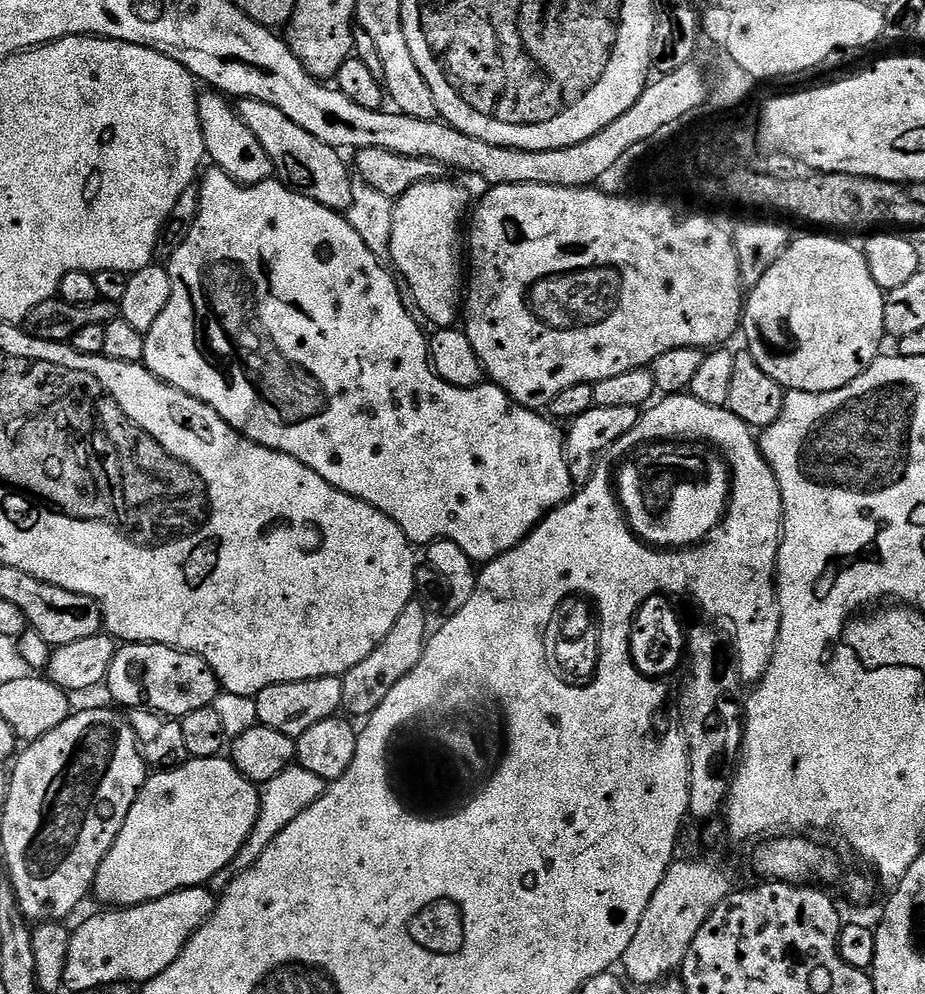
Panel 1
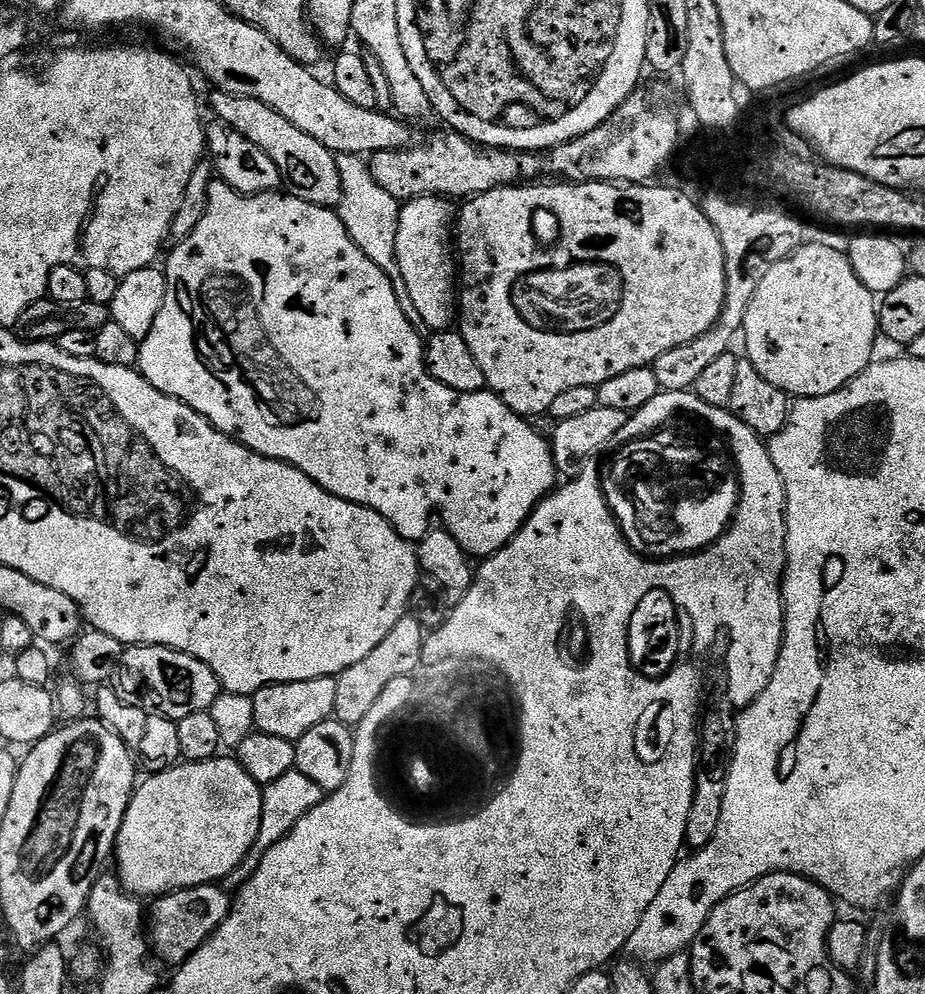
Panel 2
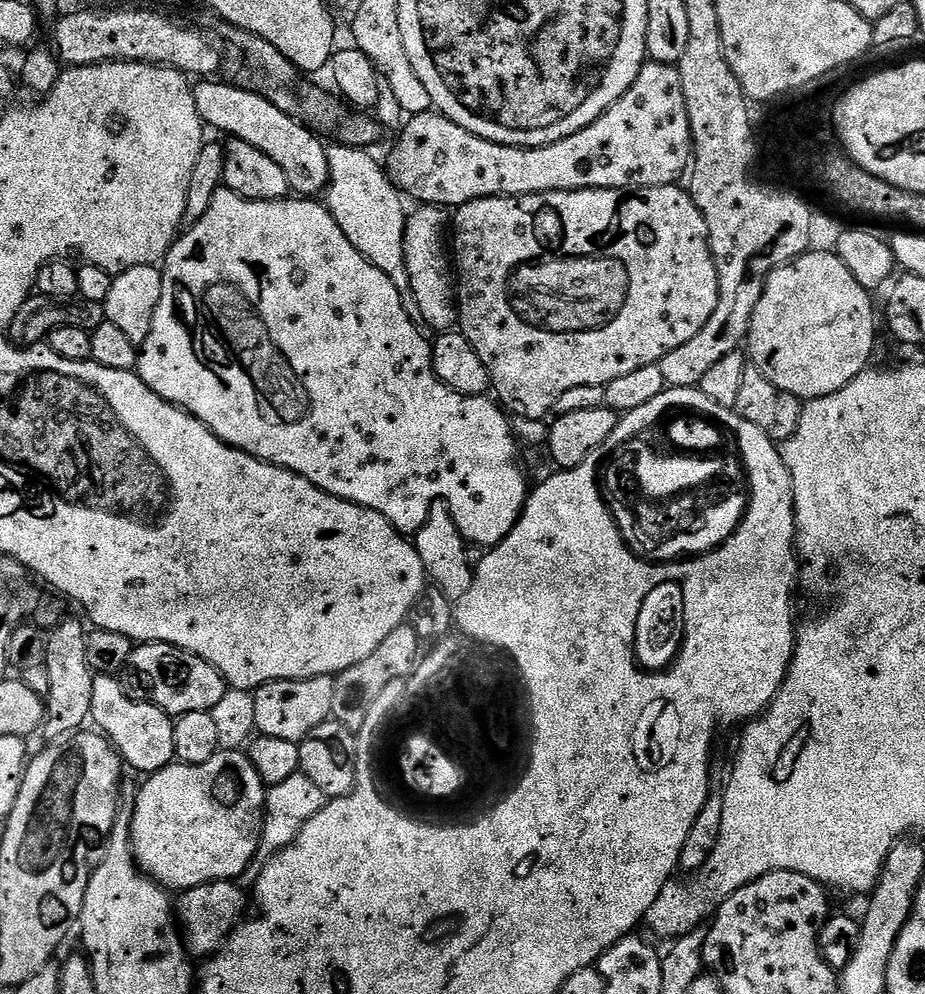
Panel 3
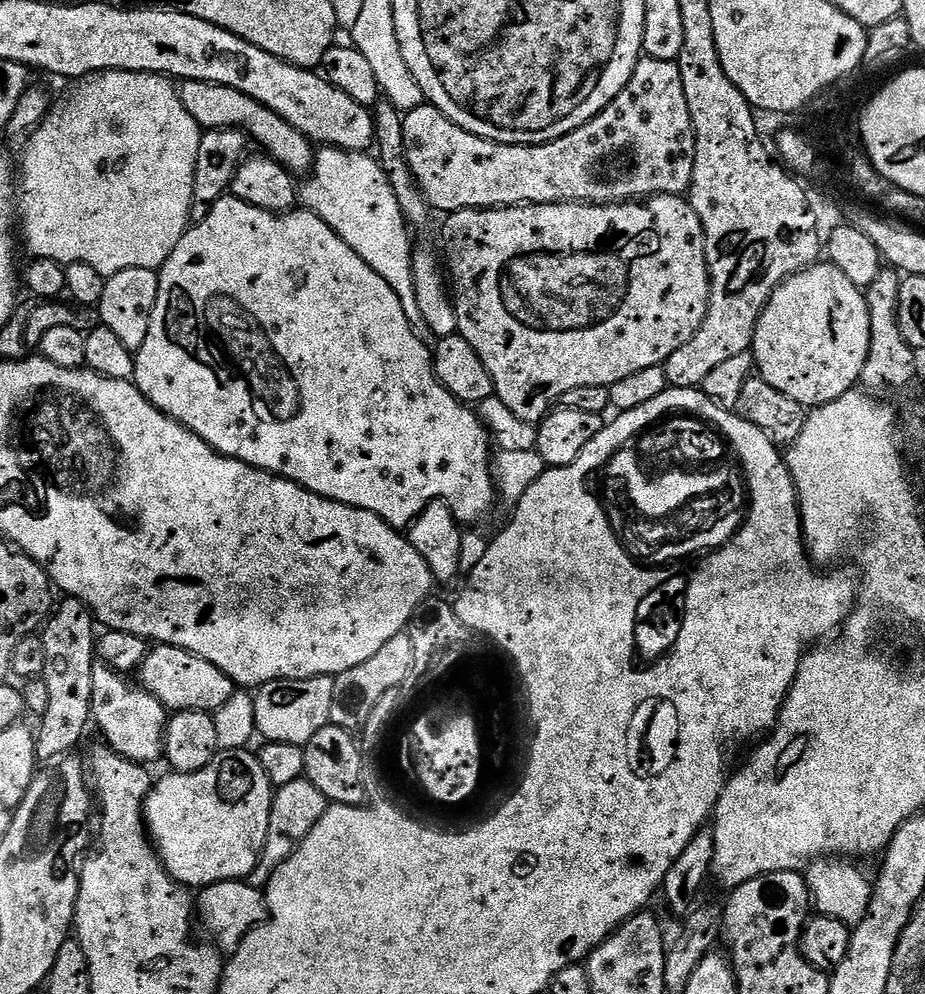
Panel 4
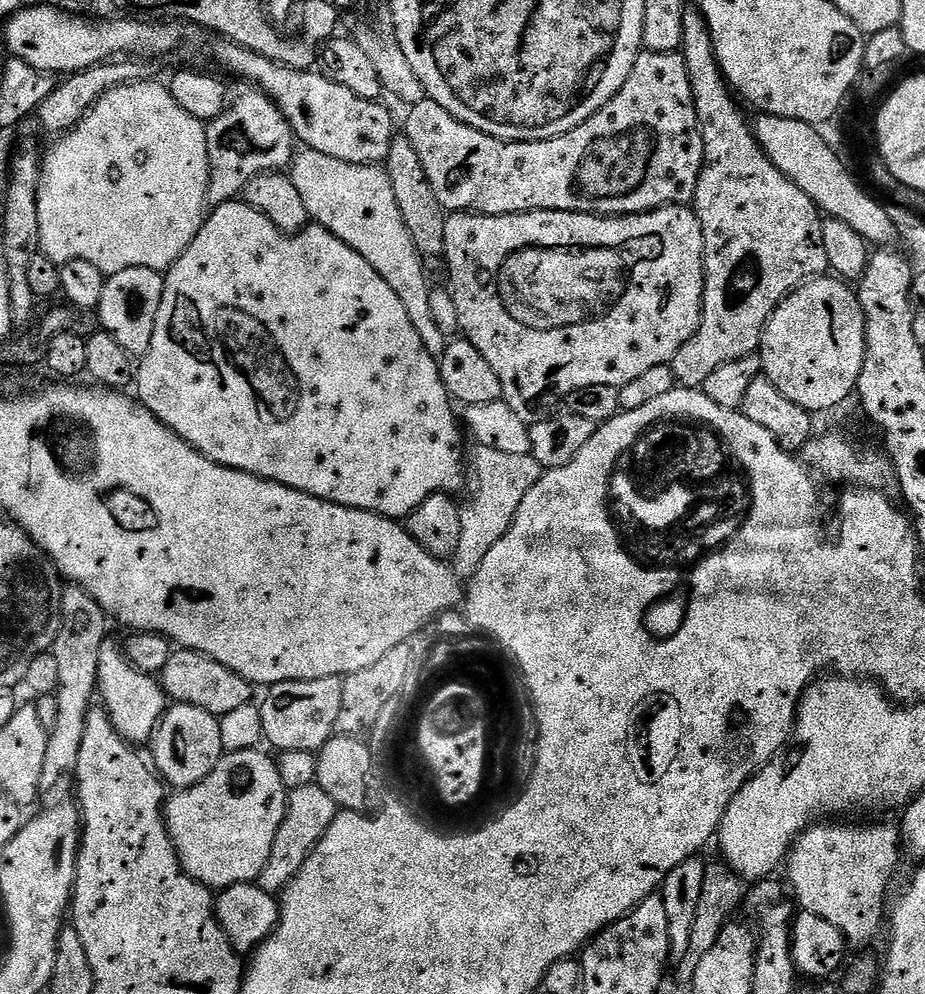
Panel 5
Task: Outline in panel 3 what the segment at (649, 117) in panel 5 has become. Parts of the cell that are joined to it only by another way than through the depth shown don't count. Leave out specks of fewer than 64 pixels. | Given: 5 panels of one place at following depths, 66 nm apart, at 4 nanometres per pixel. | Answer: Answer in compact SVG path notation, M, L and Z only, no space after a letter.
M651 62L645 63L643 70L640 71L634 82L634 86L630 86L630 90L626 90L626 94L622 94L622 98L618 98L618 102L614 102L614 106L607 108L588 128L584 128L572 136L562 138L557 144L546 144L542 148L516 148L513 144L495 144L470 134L470 130L458 126L449 116L441 116L435 110L423 112L417 116L408 116L402 128L403 132L404 137L393 146L392 153L388 156L388 164L386 160L387 176L409 201L411 201L410 199L420 200L416 202L424 206L439 206L445 210L455 210L462 207L466 202L474 202L491 196L525 196L526 194L538 194L539 192L573 192L574 190L586 190L587 188L627 188L631 190L676 184L679 181L679 176L682 175L681 177L683 177L689 171L690 161L694 156L690 118L686 114L686 98L682 94L682 78L680 77L679 67L674 64L653 64Z

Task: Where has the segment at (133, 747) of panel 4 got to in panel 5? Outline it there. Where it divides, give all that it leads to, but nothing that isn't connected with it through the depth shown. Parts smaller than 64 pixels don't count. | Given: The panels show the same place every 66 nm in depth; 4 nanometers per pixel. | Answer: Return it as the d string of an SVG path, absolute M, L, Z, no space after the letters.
M113 638L102 642L98 655L98 678L96 679L98 700L105 712L108 713L113 726L123 740L133 746L147 745L156 733L160 719L169 707L170 701L164 695L164 685L156 676L148 676L138 670L128 659L128 654L123 643L120 644Z

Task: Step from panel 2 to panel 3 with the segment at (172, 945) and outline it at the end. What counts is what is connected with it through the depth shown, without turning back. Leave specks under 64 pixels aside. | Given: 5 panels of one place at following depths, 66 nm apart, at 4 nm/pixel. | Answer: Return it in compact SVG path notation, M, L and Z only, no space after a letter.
M215 880L202 886L181 891L178 896L178 928L187 951L193 957L211 957L224 947L224 941L236 931L245 919L244 911L250 908L250 900L239 883L230 880Z

